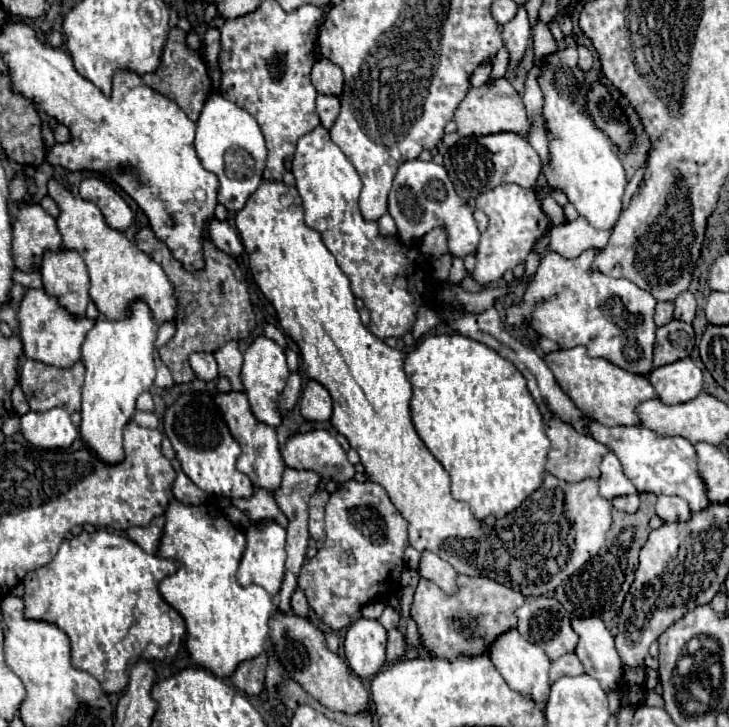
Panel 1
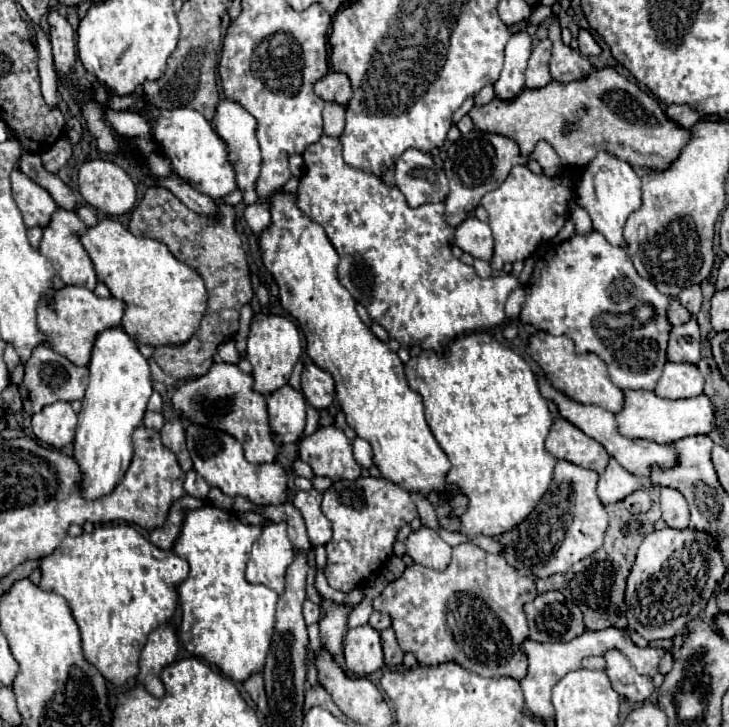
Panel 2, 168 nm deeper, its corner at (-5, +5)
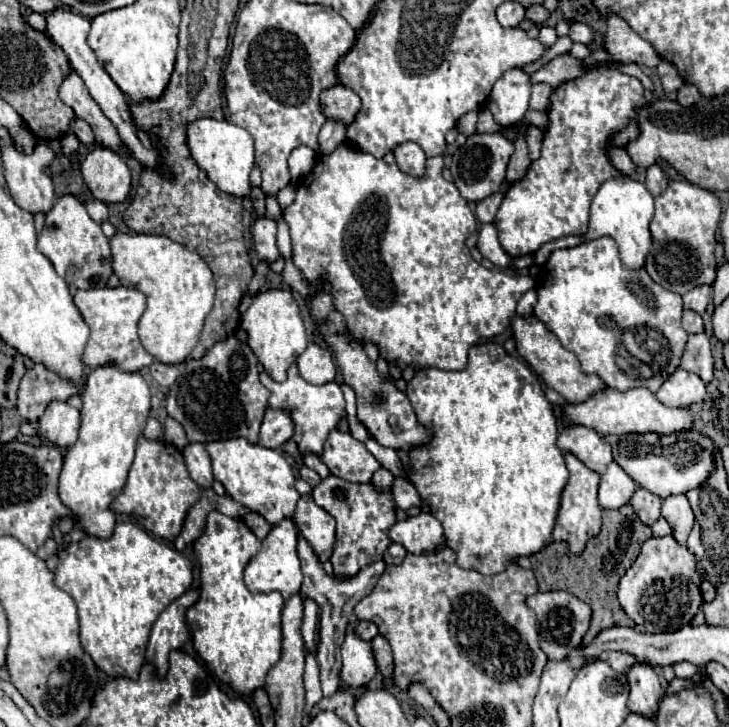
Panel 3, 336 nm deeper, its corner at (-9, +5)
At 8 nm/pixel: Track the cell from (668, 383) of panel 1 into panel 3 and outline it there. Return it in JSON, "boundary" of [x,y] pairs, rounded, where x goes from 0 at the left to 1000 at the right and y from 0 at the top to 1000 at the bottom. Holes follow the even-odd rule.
{"boundary":[[[929,508],[898,541],[912,560],[948,560],[967,549],[967,527],[959,516],[940,508]]]}

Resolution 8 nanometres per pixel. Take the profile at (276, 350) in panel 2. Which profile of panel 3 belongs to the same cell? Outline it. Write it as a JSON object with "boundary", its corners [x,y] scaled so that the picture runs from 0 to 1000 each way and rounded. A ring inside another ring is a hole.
{"boundary":[[[369,398],[355,403],[347,411],[344,422],[331,433],[331,450],[339,455],[339,472],[350,483],[355,499],[377,524],[388,524],[394,519],[394,508],[421,477],[421,461],[410,420],[402,411],[399,400],[391,398]]]}

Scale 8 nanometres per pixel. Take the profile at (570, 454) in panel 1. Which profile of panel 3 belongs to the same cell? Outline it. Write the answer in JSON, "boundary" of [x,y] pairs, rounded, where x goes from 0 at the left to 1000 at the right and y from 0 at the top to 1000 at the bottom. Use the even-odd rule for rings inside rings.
{"boundary":[[[800,585],[775,587],[767,596],[764,612],[772,620],[781,620],[789,629],[794,629],[794,634],[800,634],[808,645],[813,645],[822,653],[827,653],[830,642],[841,634],[838,612],[819,593]]]}

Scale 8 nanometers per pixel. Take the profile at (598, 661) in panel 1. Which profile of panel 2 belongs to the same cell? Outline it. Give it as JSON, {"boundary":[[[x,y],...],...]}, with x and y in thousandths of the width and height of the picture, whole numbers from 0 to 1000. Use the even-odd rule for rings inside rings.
{"boundary":[[[830,895],[827,906],[833,909],[830,926],[841,942],[841,948],[866,961],[866,964],[885,964],[888,959],[896,956],[898,942],[893,937],[893,931],[882,931],[871,923],[871,917],[863,912],[863,906],[857,906],[857,901],[852,901],[852,895]]]}

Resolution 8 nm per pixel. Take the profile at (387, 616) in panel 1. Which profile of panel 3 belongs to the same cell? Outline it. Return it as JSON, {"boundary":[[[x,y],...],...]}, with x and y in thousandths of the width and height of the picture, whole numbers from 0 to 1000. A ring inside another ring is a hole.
{"boundary":[[[492,854],[490,862],[487,862],[487,868],[490,868],[490,873],[495,873],[495,879],[501,879],[501,882],[509,882],[509,879],[520,871],[520,868],[517,868],[517,860],[509,857],[509,854]]]}

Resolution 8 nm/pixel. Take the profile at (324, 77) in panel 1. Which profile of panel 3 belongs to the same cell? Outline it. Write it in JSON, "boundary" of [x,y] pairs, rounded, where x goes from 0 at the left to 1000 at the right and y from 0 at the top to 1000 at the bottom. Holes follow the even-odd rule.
{"boundary":[[[462,114],[460,120],[446,122],[440,128],[440,153],[443,153],[443,158],[449,164],[462,164],[473,175],[479,175],[479,169],[484,169],[492,147],[495,147],[492,131],[484,122],[471,120],[468,114]]]}

